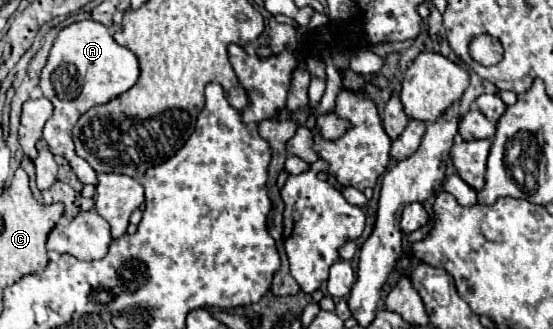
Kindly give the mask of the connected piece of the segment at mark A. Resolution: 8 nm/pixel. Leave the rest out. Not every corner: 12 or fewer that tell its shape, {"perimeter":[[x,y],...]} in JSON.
{"perimeter":[[105,25],[59,31],[39,81],[55,107],[43,139],[83,185],[75,123],[139,79]]}

